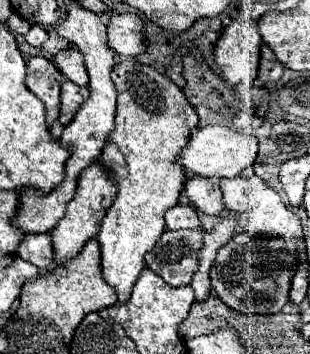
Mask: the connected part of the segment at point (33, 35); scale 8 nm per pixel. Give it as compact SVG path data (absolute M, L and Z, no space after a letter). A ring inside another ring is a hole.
M32 26L30 32L26 34L26 42L30 46L36 46L36 48L40 48L46 40L48 40L48 32L42 26Z

